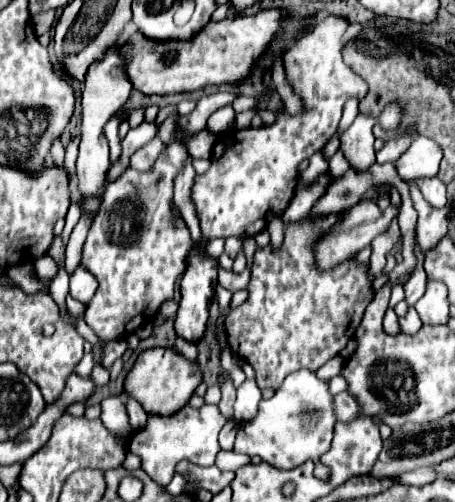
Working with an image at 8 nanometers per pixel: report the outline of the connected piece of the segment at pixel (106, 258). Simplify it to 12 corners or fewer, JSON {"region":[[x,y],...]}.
{"region":[[202,97],[150,171],[106,187],[80,259],[106,343],[152,321],[194,247],[172,211],[183,138],[232,101]]}

